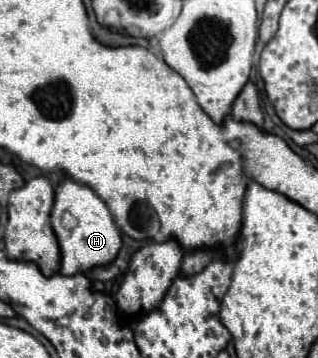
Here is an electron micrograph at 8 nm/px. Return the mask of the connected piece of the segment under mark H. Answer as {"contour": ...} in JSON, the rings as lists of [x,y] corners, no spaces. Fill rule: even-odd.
{"contour":[[[64,180],[58,184],[50,222],[52,222],[54,234],[58,238],[58,244],[60,244],[60,272],[66,276],[86,272],[94,266],[110,264],[122,246],[120,230],[114,224],[108,206],[88,186],[82,186],[74,180]],[[66,214],[70,214],[76,220],[76,224],[70,228],[62,226]]]}

